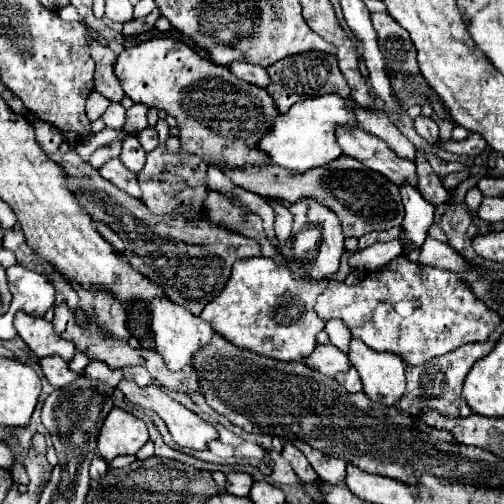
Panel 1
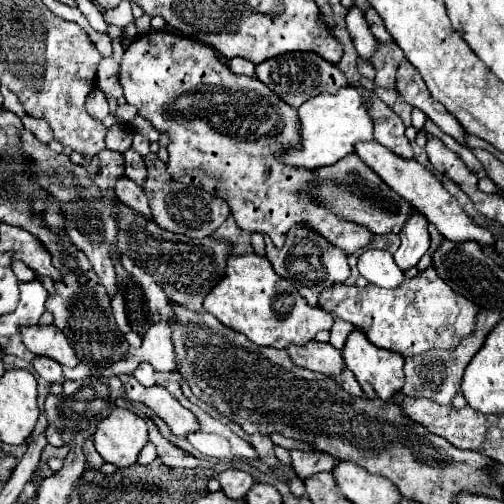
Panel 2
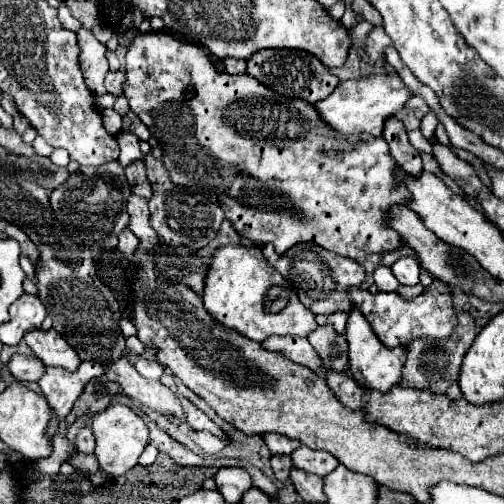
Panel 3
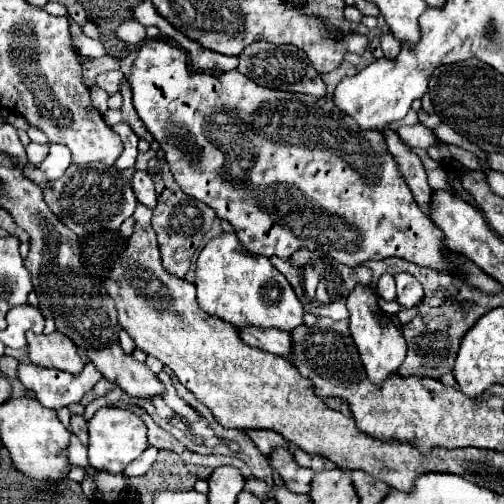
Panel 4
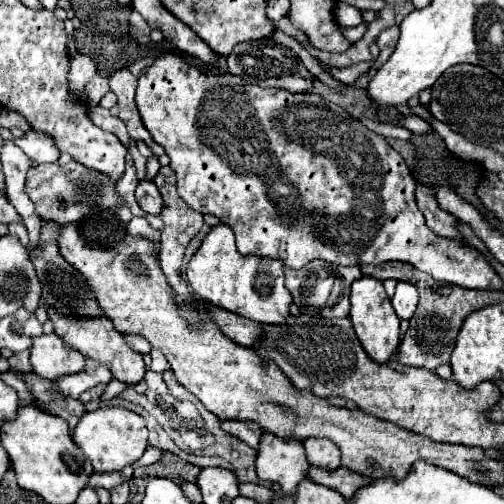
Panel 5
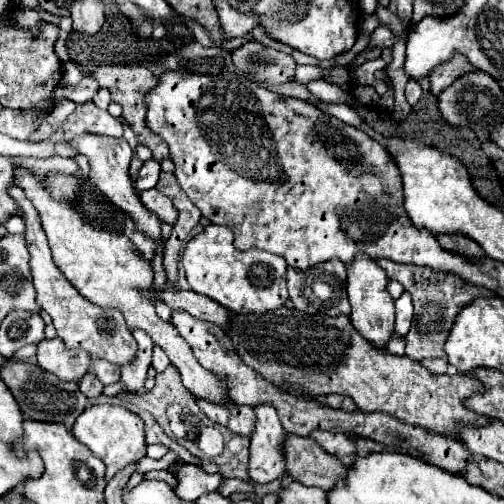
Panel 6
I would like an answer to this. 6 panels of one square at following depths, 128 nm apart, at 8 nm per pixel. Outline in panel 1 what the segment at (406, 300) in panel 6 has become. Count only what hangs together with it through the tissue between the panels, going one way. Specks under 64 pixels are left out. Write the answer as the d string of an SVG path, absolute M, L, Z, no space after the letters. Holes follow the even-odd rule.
M408 184L400 186L400 194L402 194L404 208L406 208L406 216L400 224L400 230L404 232L412 248L422 248L428 236L428 230L432 226L432 220L434 220L434 206L426 202L422 194Z

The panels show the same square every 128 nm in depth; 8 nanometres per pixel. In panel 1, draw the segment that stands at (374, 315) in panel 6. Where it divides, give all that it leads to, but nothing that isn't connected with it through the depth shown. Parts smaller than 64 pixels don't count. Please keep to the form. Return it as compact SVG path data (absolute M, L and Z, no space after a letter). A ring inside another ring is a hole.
M352 338L348 350L350 364L358 370L364 392L370 400L394 406L406 388L404 380L404 360L392 352L376 352L368 348L362 340Z

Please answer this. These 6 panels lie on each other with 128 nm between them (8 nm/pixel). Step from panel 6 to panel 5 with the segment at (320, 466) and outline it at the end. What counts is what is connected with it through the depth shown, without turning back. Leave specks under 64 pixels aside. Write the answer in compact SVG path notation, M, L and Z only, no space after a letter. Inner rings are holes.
M310 466L306 476L316 484L322 484L322 486L328 486L328 488L340 492L346 500L352 498L358 488L372 482L368 476L360 476L358 472L352 472L350 468L344 468L344 466L340 466L336 470L324 470L318 466Z

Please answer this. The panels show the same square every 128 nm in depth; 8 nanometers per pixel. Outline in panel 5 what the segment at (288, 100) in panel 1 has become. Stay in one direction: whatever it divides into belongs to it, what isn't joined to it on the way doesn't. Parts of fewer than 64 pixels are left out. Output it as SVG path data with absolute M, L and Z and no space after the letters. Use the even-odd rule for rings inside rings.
M270 40L238 44L228 56L228 70L230 74L240 76L244 82L250 82L262 88L282 88L288 92L306 92L312 88L312 82L314 82L314 76L304 68L302 60L294 52Z

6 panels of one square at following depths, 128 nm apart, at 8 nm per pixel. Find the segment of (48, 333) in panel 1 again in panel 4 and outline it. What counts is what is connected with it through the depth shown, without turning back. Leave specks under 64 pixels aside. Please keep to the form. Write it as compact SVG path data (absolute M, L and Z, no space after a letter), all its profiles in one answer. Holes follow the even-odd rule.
M28 332L26 338L28 338L32 364L42 366L42 368L56 368L70 374L76 374L84 368L84 362L78 356L76 346L62 332L52 332L48 336Z

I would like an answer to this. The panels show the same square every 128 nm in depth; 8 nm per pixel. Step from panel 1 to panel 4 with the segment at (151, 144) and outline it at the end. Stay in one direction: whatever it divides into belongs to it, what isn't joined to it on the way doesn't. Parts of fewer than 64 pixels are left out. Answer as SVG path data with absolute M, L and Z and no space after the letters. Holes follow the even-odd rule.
M124 122L114 124L112 128L124 142L124 154L116 160L116 168L122 170L122 168L128 168L128 166L132 166L136 162L136 156L138 156L138 136Z

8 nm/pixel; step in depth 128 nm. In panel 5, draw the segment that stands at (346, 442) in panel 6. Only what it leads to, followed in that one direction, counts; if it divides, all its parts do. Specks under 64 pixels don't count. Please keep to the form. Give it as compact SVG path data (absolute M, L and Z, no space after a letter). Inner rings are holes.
M306 438L304 440L308 462L326 470L336 470L340 466L340 450L328 438Z

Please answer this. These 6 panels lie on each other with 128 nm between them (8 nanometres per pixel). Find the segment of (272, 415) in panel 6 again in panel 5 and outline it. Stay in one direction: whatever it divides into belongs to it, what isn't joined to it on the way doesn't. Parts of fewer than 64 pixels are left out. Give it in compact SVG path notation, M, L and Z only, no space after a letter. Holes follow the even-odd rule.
M262 430L256 452L256 474L260 480L276 482L284 494L294 494L298 482L306 478L308 466L300 440L280 438Z

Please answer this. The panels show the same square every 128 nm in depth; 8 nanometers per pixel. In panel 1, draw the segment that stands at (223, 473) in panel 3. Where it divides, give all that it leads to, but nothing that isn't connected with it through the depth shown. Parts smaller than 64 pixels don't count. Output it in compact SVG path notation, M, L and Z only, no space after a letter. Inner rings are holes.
M230 472L226 476L226 490L234 496L248 496L250 488L252 488L252 476L244 474L244 472Z

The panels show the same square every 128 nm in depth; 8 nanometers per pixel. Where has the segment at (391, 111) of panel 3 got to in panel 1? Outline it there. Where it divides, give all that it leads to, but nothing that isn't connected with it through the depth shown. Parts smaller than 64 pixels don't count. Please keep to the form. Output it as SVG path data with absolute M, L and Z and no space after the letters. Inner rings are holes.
M324 94L302 100L294 104L286 114L280 114L274 120L274 128L260 140L260 150L266 152L274 164L290 168L294 172L306 172L324 166L342 154L342 148L336 142L336 128L358 128L354 110L354 100L340 98L336 94Z

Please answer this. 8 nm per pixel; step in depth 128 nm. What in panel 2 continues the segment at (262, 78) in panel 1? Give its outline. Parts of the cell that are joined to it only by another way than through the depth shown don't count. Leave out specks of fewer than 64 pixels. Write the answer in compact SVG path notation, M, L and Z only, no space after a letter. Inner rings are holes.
M232 58L230 60L230 70L234 74L244 74L244 76L254 76L254 64L244 60L244 58Z

